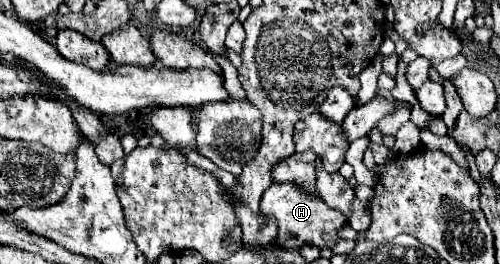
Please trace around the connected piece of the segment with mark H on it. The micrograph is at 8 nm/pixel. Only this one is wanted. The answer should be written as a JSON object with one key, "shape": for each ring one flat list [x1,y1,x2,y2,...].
{"shape":[[287,182,287,184,273,184,261,196,261,212,277,216,279,222,279,244,281,248,301,248,303,244,313,244,319,248,333,248,339,238,337,232,347,226,347,218,343,212,329,208,317,194,307,192,305,188]]}

